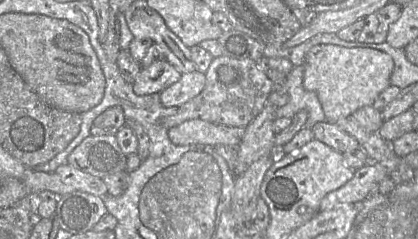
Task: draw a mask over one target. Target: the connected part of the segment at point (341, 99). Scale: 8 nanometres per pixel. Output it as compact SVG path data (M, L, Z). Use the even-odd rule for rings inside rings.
M321 44L311 48L304 61L303 86L314 92L330 123L350 117L358 109L372 105L379 94L390 85L394 63L391 56L374 48L346 48Z

